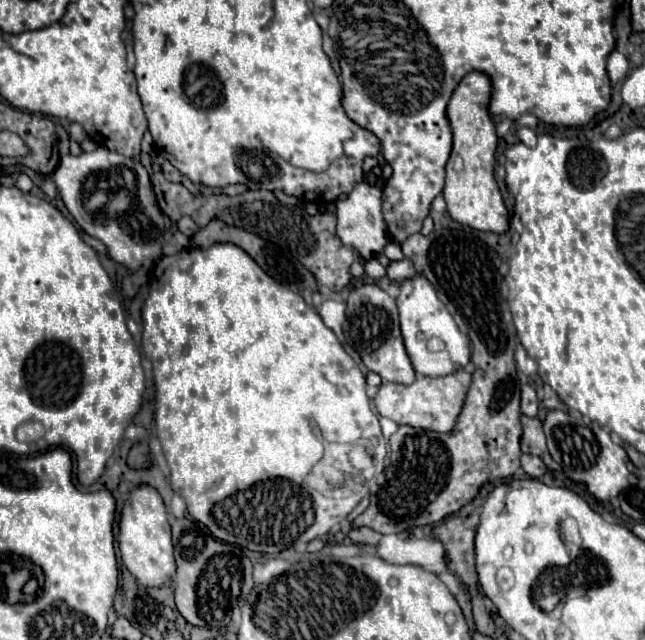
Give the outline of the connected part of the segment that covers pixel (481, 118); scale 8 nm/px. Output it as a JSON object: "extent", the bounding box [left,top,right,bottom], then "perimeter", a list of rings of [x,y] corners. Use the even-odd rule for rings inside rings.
{"extent":[444,71,508,233],"perimeter":[[[478,71],[468,73],[452,93],[448,103],[448,121],[454,133],[452,153],[446,165],[446,185],[444,185],[444,199],[448,213],[454,221],[468,225],[478,231],[494,231],[506,233],[508,223],[508,209],[500,195],[500,189],[494,179],[494,153],[496,153],[496,131],[494,123],[488,117],[488,101],[490,101],[490,79]]]}

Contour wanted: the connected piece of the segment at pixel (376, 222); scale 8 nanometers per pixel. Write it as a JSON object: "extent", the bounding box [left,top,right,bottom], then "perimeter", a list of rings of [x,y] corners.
{"extent":[336,183,390,259],"perimeter":[[[360,183],[356,185],[346,199],[336,203],[336,215],[338,215],[338,235],[344,241],[344,245],[356,249],[364,259],[374,257],[374,253],[380,253],[384,249],[384,245],[390,241],[386,235],[386,225],[382,219],[382,209],[380,209],[380,197],[382,191],[376,185],[368,185],[368,183]]]}

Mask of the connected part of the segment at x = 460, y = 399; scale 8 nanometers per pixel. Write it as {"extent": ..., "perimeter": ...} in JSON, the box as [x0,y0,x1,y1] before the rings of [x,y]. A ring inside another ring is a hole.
{"extent":[374,369,470,433],"perimeter":[[[464,369],[444,377],[418,377],[412,385],[382,383],[374,397],[374,405],[380,415],[396,421],[398,425],[448,433],[456,427],[468,387],[470,387],[470,373],[466,373]]]}

